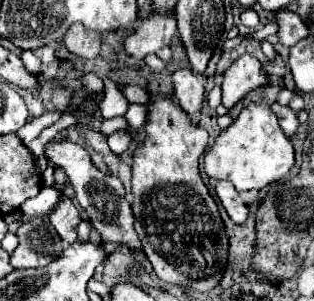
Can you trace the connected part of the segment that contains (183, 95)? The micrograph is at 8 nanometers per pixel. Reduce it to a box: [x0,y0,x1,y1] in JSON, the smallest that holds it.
[173,69,205,119]

